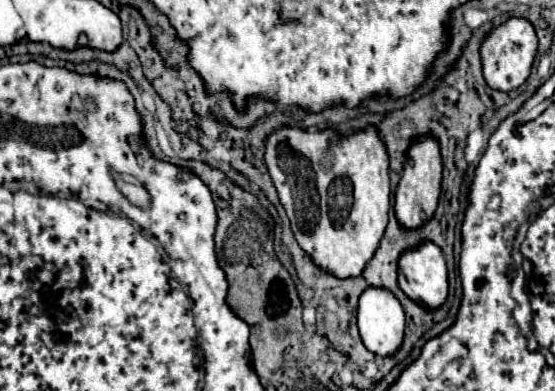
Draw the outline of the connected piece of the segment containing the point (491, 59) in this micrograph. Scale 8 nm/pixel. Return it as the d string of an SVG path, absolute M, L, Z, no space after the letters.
M510 17L508 21L494 27L482 39L482 45L480 45L480 59L482 59L486 83L498 91L512 91L512 89L520 87L530 75L530 67L536 57L536 49L538 49L538 39L536 39L534 27L528 19Z

